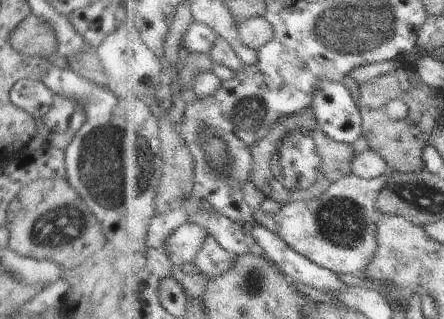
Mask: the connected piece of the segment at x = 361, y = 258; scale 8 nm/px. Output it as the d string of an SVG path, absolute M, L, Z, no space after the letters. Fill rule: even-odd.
M390 169L386 176L377 179L365 179L354 172L334 183L322 197L286 203L273 215L260 209L255 217L313 263L336 274L360 275L371 267L381 247L379 223L383 215L378 207L379 198L394 172Z

